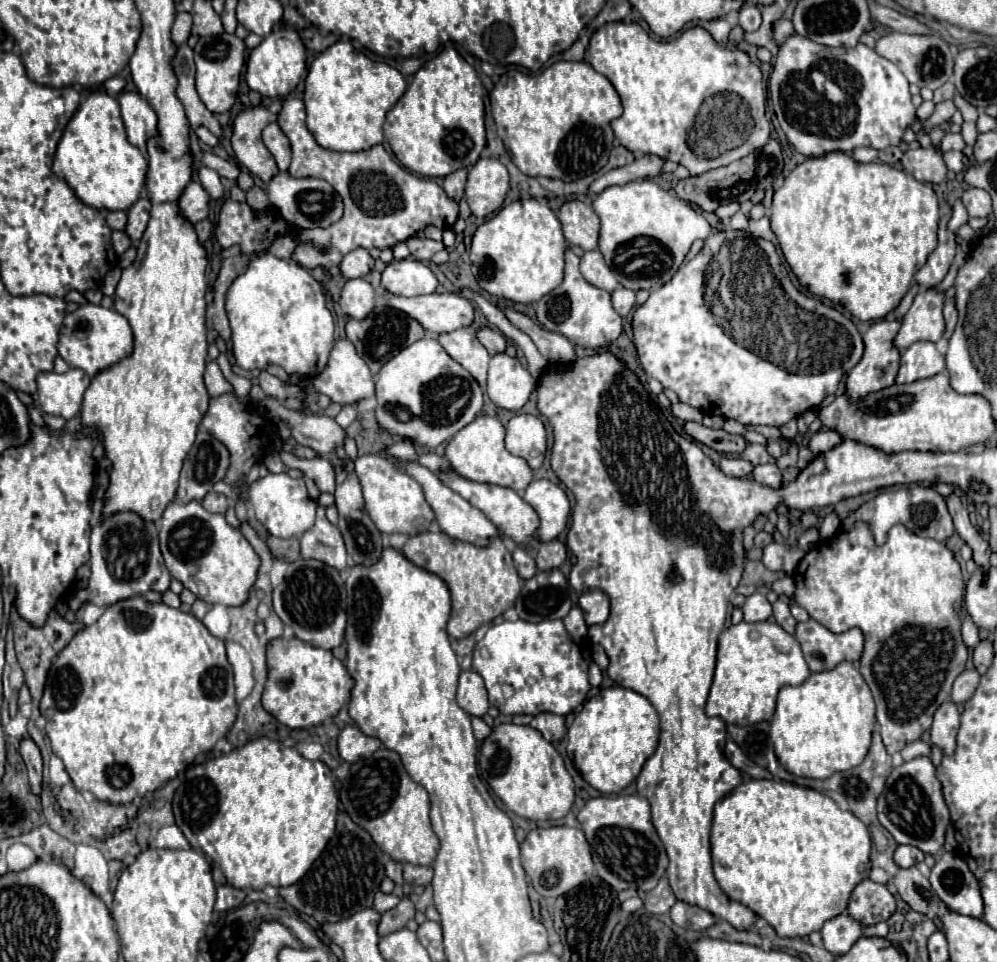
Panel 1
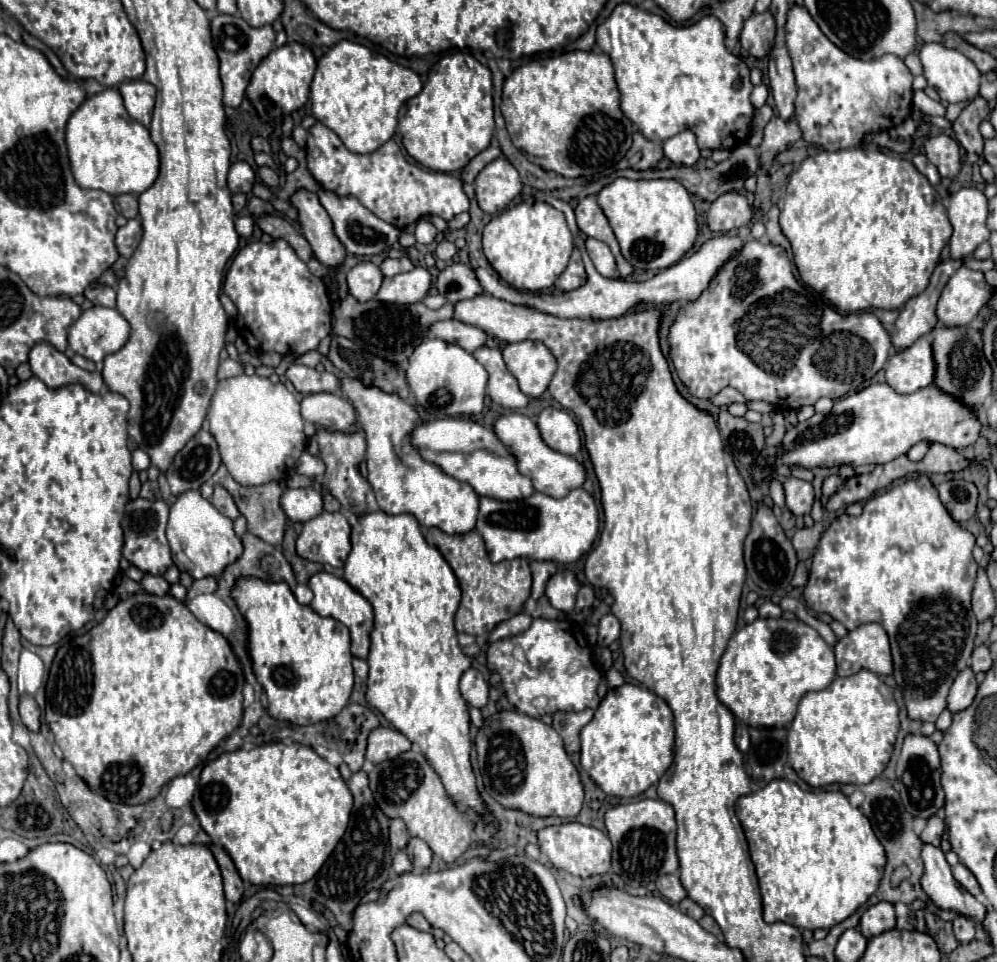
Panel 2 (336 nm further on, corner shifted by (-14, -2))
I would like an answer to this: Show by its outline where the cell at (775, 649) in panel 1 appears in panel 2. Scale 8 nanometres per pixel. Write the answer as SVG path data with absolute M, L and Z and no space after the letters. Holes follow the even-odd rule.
M755 619L729 639L717 669L717 697L749 727L787 727L799 699L835 679L833 649L799 619Z

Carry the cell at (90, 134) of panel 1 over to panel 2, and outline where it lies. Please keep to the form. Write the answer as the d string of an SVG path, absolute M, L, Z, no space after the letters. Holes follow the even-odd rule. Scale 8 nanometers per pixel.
M105 89L87 97L71 115L67 123L67 151L73 177L83 189L101 189L109 195L141 195L159 175L159 151L149 131L137 121L131 121L117 89Z

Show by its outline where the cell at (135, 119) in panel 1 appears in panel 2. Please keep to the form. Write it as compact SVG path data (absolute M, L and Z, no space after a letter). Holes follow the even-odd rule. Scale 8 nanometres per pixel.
M135 79L121 83L119 91L123 95L127 113L143 127L147 127L151 123L151 115L155 107L155 87L143 79Z

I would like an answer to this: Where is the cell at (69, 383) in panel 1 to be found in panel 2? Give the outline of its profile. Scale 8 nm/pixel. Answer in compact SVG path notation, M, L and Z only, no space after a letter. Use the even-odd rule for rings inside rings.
M39 343L29 353L29 365L35 377L39 377L49 389L79 383L91 393L99 393L103 387L101 373L85 371L71 363L69 355L57 351L47 343Z

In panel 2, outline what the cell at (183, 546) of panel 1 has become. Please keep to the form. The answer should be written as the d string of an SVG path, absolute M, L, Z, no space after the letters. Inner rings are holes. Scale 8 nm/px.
M187 491L171 505L167 539L173 553L173 563L179 571L188 572L193 579L219 577L223 569L243 555L243 543L235 535L233 521L221 515L199 491Z

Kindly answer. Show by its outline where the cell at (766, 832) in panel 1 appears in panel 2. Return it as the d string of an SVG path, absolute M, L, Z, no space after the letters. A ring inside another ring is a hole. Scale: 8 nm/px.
M773 779L771 783L767 783L761 791L755 791L755 793L749 793L749 795L743 795L739 797L737 805L735 805L735 811L737 811L737 817L743 825L743 831L745 831L745 837L747 837L747 843L749 843L749 853L751 853L751 861L755 865L755 871L757 871L757 879L759 879L759 889L761 889L761 899L763 899L763 919L767 923L775 923L775 921L783 921L783 923L789 923L793 927L799 927L799 929L831 929L833 925L845 921L849 915L853 915L879 887L879 881L881 881L881 875L883 875L883 869L885 869L885 863L887 863L887 855L885 855L885 849L883 845L879 843L879 839L875 837L871 823L867 821L867 817L857 809L857 807L851 807L851 803L847 801L847 797L839 791L821 791L821 793L813 793L813 791L803 791L799 789L793 781L787 781L787 779Z

